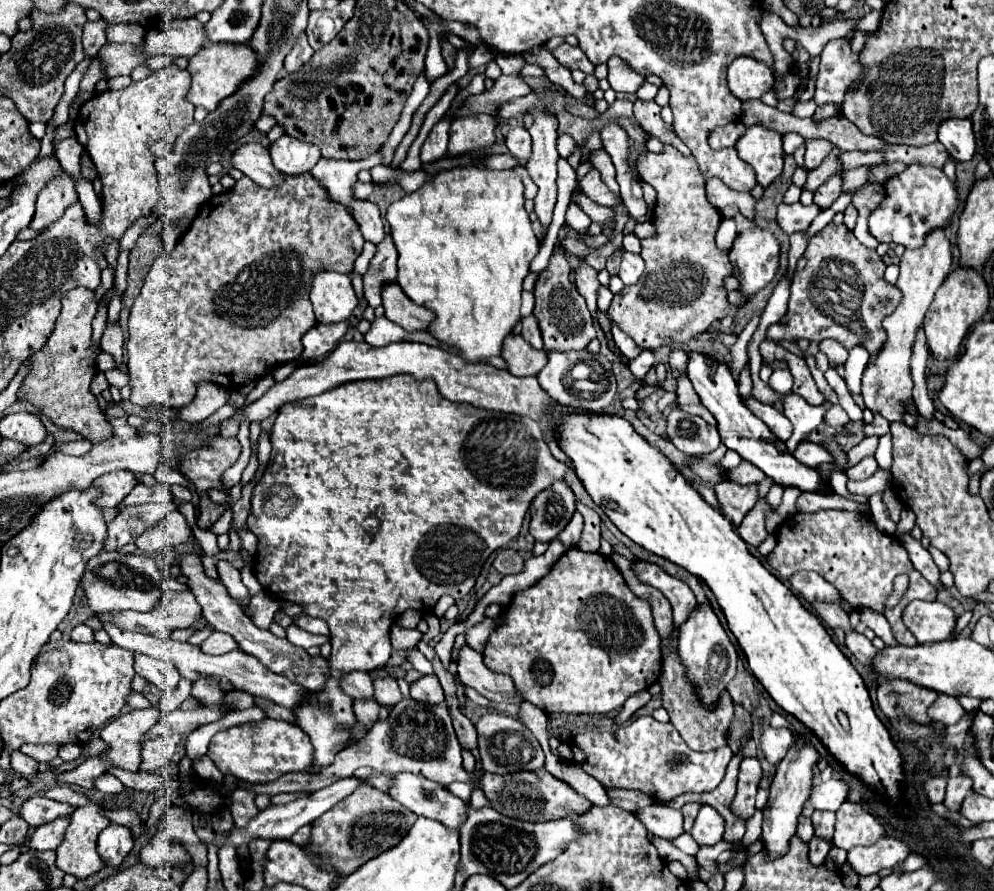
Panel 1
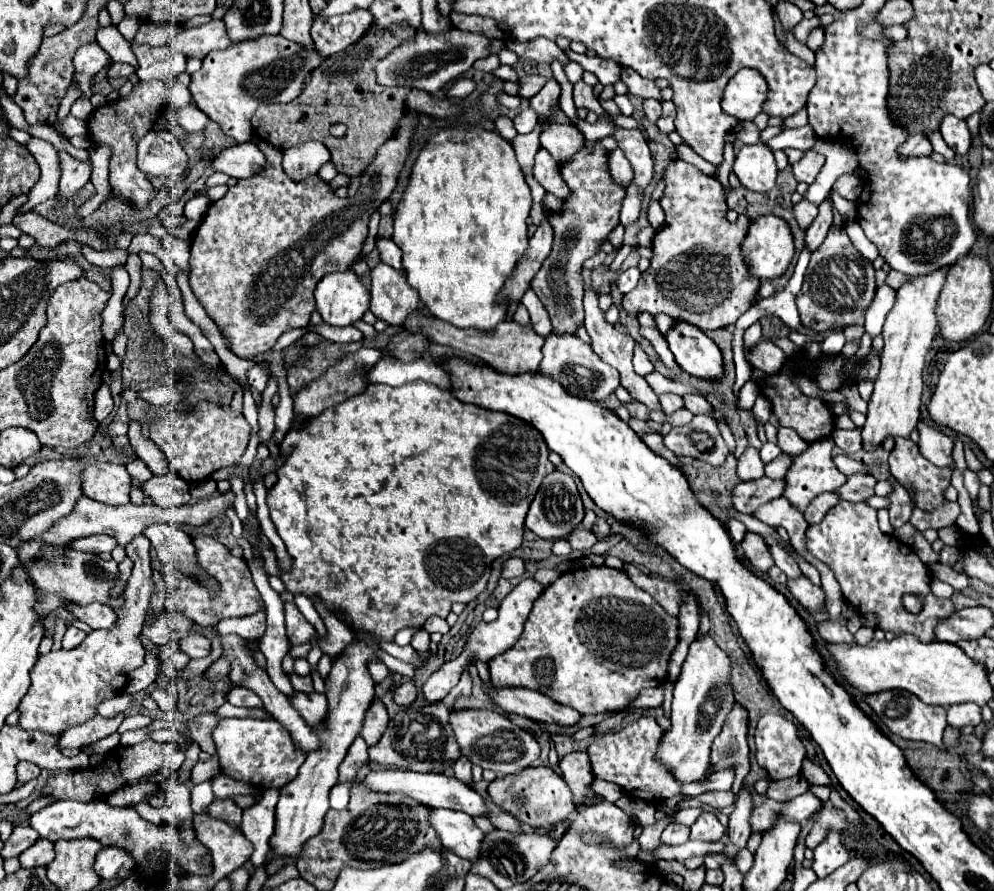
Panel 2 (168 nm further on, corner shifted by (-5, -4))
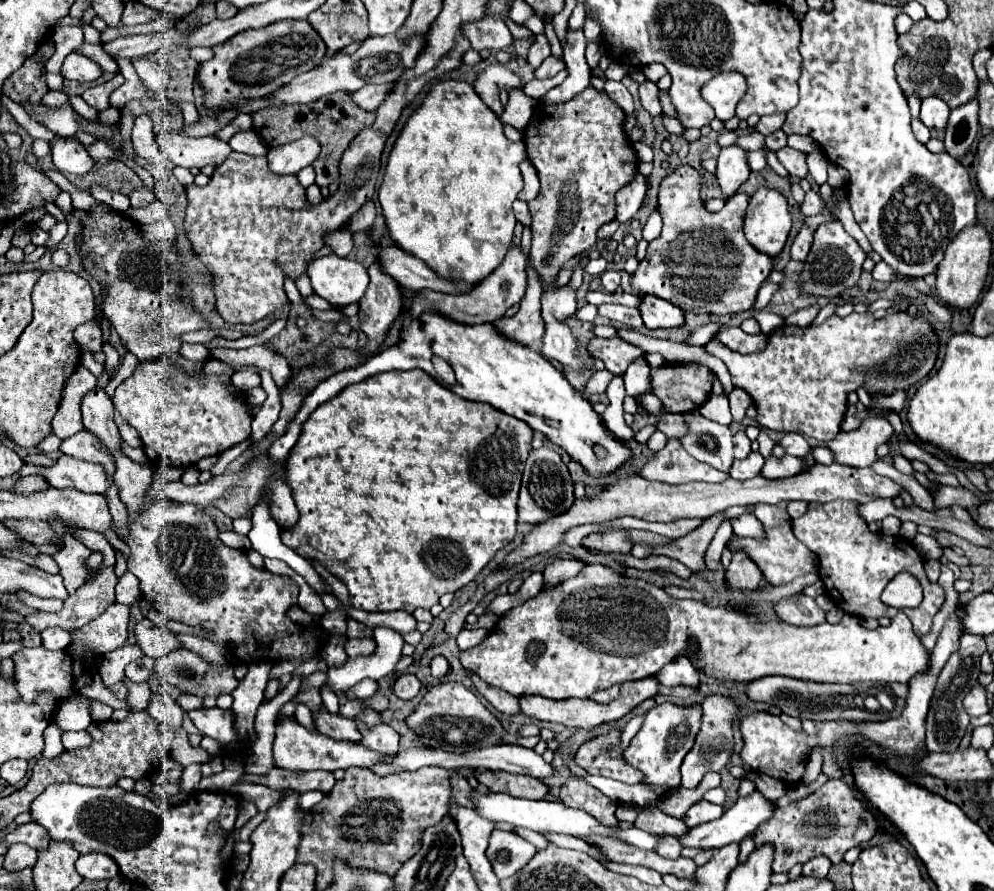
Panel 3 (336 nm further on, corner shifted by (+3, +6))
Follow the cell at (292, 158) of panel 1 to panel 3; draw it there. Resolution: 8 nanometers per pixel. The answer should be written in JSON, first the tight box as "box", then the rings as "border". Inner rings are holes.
{"box":[268,137,320,175],"border":[[[302,137],[294,143],[286,143],[280,147],[270,147],[268,165],[272,173],[280,175],[296,175],[300,169],[312,165],[320,153],[320,145],[314,137]]]}

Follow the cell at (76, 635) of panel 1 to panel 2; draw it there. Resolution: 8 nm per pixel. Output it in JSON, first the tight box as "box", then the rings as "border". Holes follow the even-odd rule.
{"box":[62,625,86,649],"border":[[[70,625],[68,631],[66,631],[66,635],[64,635],[64,639],[62,639],[62,649],[74,649],[74,647],[78,647],[84,641],[84,635],[86,635],[84,631],[80,631],[74,625]]]}

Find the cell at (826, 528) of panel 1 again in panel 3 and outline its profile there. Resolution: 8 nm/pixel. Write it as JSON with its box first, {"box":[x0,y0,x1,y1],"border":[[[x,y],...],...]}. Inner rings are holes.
{"box":[792,501,944,637],"border":[[[832,501],[824,505],[810,503],[808,511],[800,519],[792,521],[792,529],[796,539],[802,541],[812,553],[818,555],[820,579],[836,607],[856,617],[876,617],[876,619],[890,617],[892,619],[896,613],[900,613],[900,609],[884,605],[880,601],[880,595],[884,587],[894,579],[894,575],[908,571],[922,583],[924,601],[916,609],[902,609],[902,613],[908,615],[908,619],[914,625],[914,633],[918,637],[930,631],[934,615],[944,605],[944,589],[936,583],[930,585],[924,571],[924,561],[916,553],[912,543],[902,539],[902,549],[898,549],[896,545],[888,545],[886,541],[880,541],[880,535],[872,533],[866,521],[860,515],[856,515],[856,503],[844,503],[844,501]]]}

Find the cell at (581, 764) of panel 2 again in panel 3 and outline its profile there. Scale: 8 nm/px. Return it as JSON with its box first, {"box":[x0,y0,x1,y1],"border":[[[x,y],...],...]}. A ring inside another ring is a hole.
{"box":[560,779,618,827],"border":[[[568,779],[560,789],[560,801],[566,807],[586,811],[588,815],[592,815],[600,823],[606,823],[608,827],[618,827],[618,819],[614,815],[618,805],[582,779]]]}

